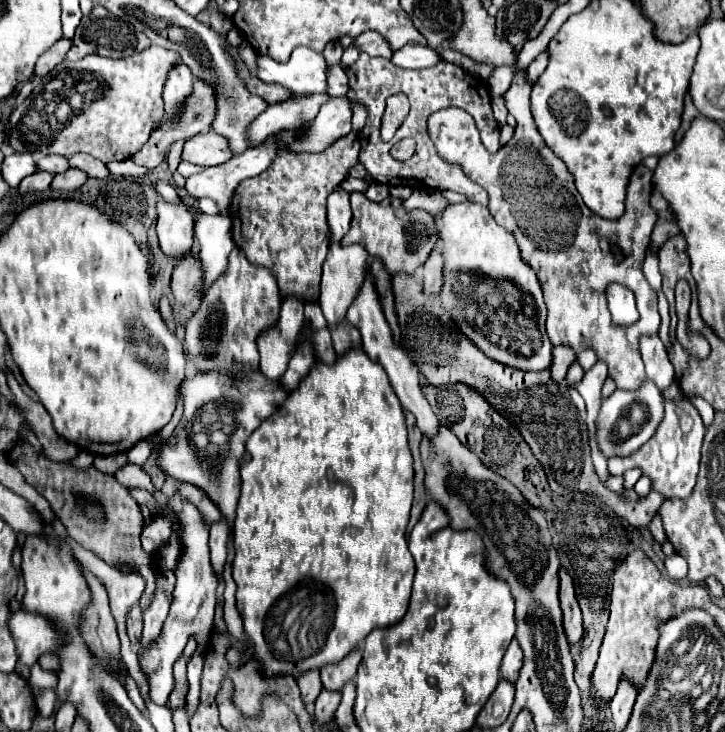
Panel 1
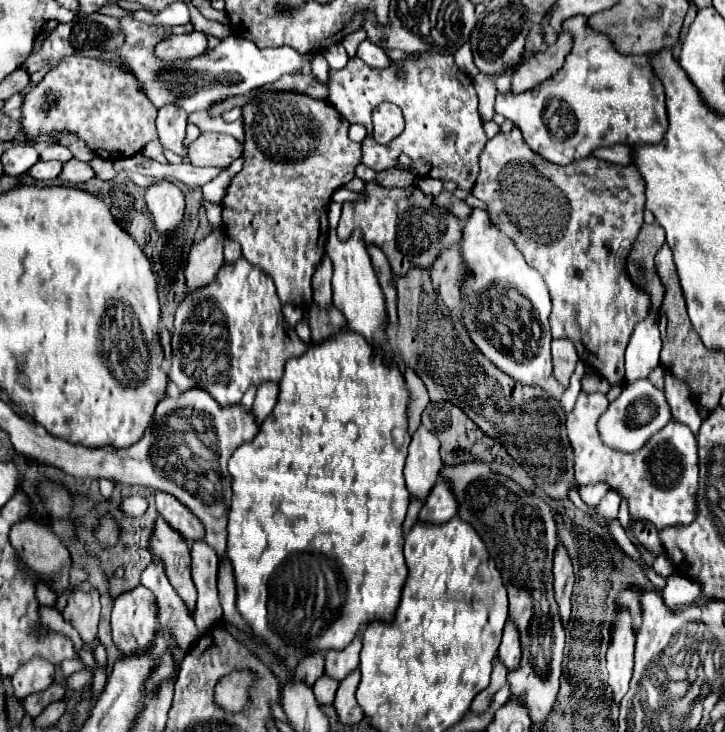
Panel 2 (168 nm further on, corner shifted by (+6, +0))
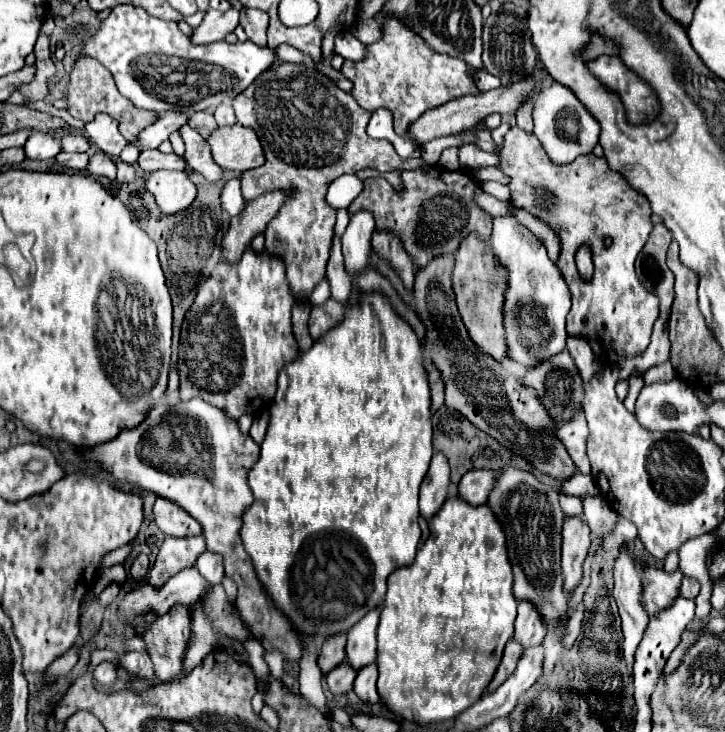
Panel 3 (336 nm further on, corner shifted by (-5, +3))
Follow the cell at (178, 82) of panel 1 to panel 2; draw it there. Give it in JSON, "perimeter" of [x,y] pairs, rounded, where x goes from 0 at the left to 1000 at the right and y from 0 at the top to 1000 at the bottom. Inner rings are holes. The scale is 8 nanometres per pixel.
{"perimeter":[[[223,146],[215,163],[221,195],[226,198],[226,204],[240,206],[251,217],[257,217],[257,160],[257,152],[248,152],[248,146]]]}

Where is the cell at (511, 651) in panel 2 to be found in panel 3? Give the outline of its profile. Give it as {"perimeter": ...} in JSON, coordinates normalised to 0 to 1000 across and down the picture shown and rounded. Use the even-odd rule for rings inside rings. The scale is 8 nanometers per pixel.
{"perimeter":[[[716,822],[708,874],[713,874],[721,885],[735,885],[749,877],[752,866],[754,866],[754,861],[746,850],[743,836],[730,822]]]}

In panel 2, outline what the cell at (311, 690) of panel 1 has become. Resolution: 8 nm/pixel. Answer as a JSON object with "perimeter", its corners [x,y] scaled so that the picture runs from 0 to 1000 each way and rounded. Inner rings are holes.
{"perimeter":[[[444,892],[419,898],[414,908],[408,911],[408,928],[417,928],[419,933],[425,933],[425,939],[430,939],[430,933],[441,922],[447,922],[447,895]]]}

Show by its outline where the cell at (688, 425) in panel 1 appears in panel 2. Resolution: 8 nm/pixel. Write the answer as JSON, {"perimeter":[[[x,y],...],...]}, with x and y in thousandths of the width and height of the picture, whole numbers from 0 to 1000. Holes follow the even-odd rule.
{"perimeter":[[[800,534],[792,559],[781,570],[783,600],[792,616],[792,649],[797,663],[836,660],[866,684],[869,712],[899,714],[908,725],[919,720],[952,717],[960,706],[960,671],[963,671],[963,608],[957,592],[932,575],[908,589],[894,605],[874,616],[861,619],[841,613],[830,605],[825,592],[825,572],[836,561],[840,548],[828,536]]]}

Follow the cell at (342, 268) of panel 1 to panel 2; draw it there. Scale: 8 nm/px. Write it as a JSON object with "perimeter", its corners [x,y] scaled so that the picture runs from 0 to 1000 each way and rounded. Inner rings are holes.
{"perimeter":[[[447,351],[444,359],[441,359],[441,365],[436,367],[436,373],[430,378],[433,414],[439,414],[441,419],[455,419],[458,417],[455,381],[458,381],[458,357],[455,357],[455,351]]]}

